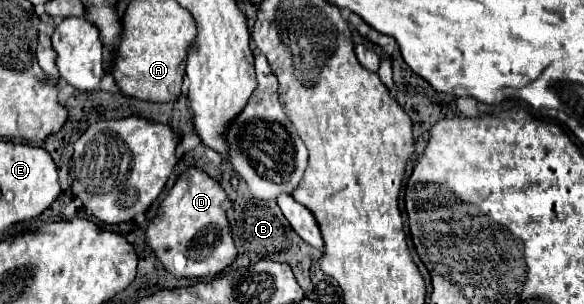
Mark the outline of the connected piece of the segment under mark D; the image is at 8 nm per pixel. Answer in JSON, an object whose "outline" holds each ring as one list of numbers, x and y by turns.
{"outline":[[188,168,160,202,158,214,146,228,146,242,156,258,176,278,214,278,236,258,236,246,222,202,226,192,206,172]]}

